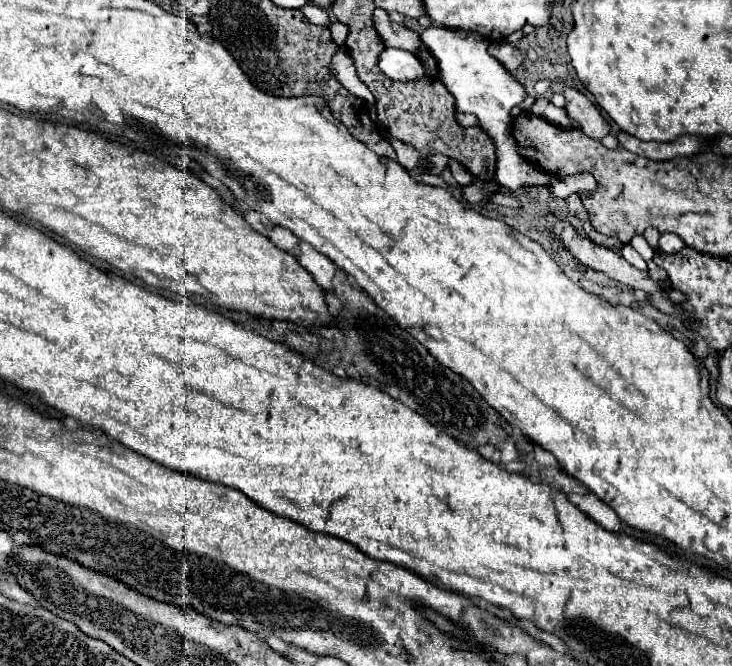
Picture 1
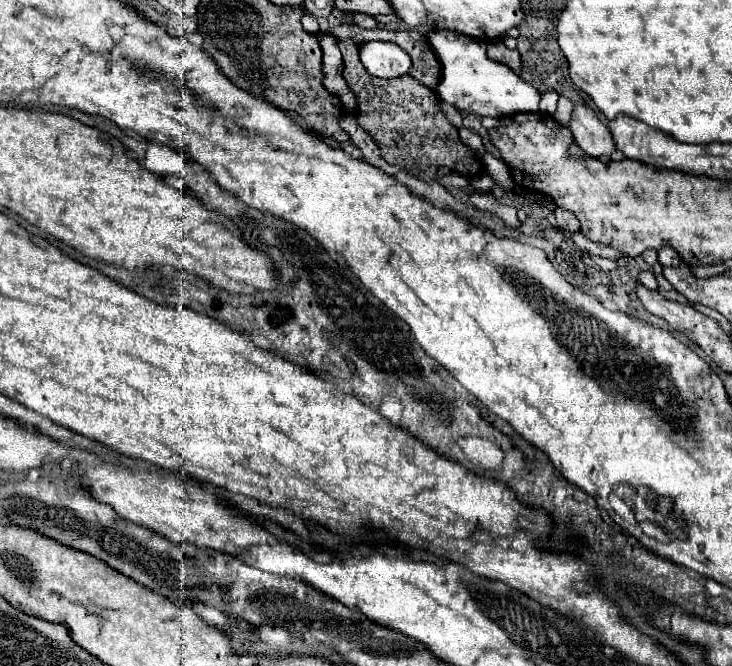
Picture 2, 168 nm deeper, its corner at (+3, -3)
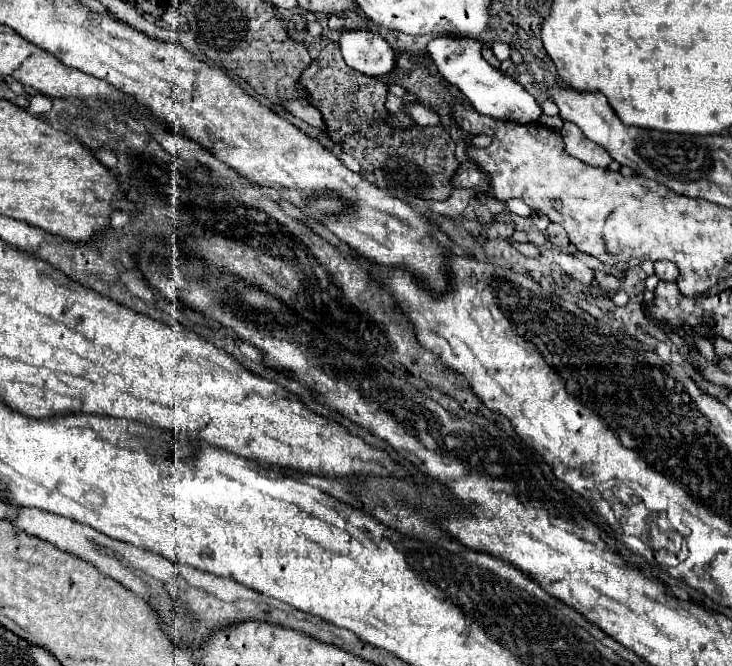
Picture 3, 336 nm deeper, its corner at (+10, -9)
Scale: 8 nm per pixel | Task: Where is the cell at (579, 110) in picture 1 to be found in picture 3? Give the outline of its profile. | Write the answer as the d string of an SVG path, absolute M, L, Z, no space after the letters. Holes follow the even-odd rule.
M564 122L560 134L564 138L564 146L570 156L574 156L590 166L602 166L602 168L606 168L612 162L612 158L606 154L606 150L602 150L602 146L588 140L576 124Z

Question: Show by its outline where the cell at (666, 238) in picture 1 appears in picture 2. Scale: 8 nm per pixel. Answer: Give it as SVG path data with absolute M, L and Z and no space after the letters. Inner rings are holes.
M665 246L665 248L659 250L659 264L661 266L679 266L681 258L679 258L679 254L673 248Z

